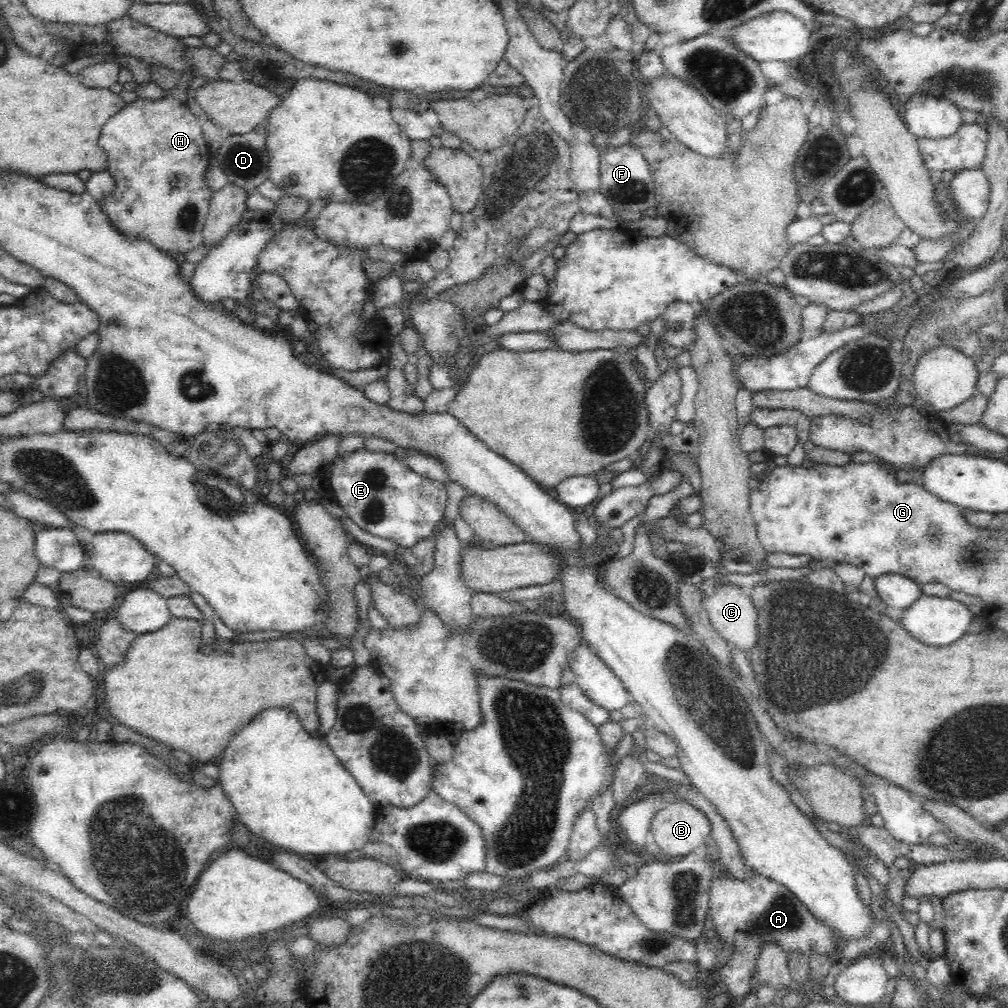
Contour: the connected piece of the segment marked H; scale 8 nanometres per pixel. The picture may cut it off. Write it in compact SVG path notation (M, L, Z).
M179 95L159 99L138 98L125 103L122 112L114 114L102 128L100 148L108 154L108 172L114 176L116 186L108 196L104 194L98 204L108 221L122 235L146 239L154 247L175 257L192 252L202 245L206 217L210 212L212 191L207 186L206 169L211 157L202 134L198 117Z

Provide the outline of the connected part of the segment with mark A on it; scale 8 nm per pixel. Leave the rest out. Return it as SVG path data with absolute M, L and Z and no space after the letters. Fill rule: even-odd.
M727 873L714 880L710 888L708 919L714 926L717 941L722 946L730 945L736 949L728 963L713 973L713 980L716 978L727 984L728 992L734 999L749 994L750 976L754 974L762 945L778 943L786 953L798 951L807 955L816 951L833 959L840 949L835 932L821 924L800 900L794 898L790 890L757 873L748 882L735 880Z

